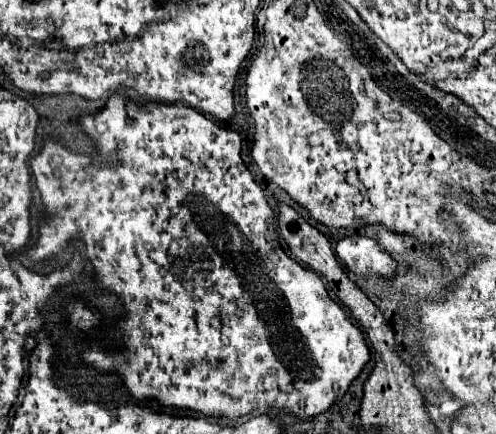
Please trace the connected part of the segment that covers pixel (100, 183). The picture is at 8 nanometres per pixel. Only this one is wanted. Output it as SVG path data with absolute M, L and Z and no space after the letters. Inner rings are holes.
M113 95L105 109L97 115L81 117L83 131L99 145L99 155L89 157L79 151L71 151L55 141L45 139L45 147L31 161L35 185L41 193L43 205L49 213L49 219L39 229L39 241L29 251L35 261L43 261L51 255L61 253L71 237L81 237L87 247L87 257L97 273L97 279L103 287L111 289L123 299L123 333L125 333L125 353L105 353L99 343L83 349L81 355L87 365L99 371L119 371L123 375L125 389L135 399L155 399L161 405L171 405L179 409L201 411L205 415L243 415L243 411L267 411L275 407L275 413L293 413L301 417L311 417L327 411L337 397L341 397L351 381L361 373L363 365L369 361L369 349L365 345L361 329L351 321L347 311L329 297L321 277L311 269L305 269L301 263L291 259L273 229L271 207L265 201L263 188L255 181L251 171L241 159L241 137L237 131L223 129L213 123L209 117L185 105L163 105L163 103L143 103L141 99L127 99L125 95Z

